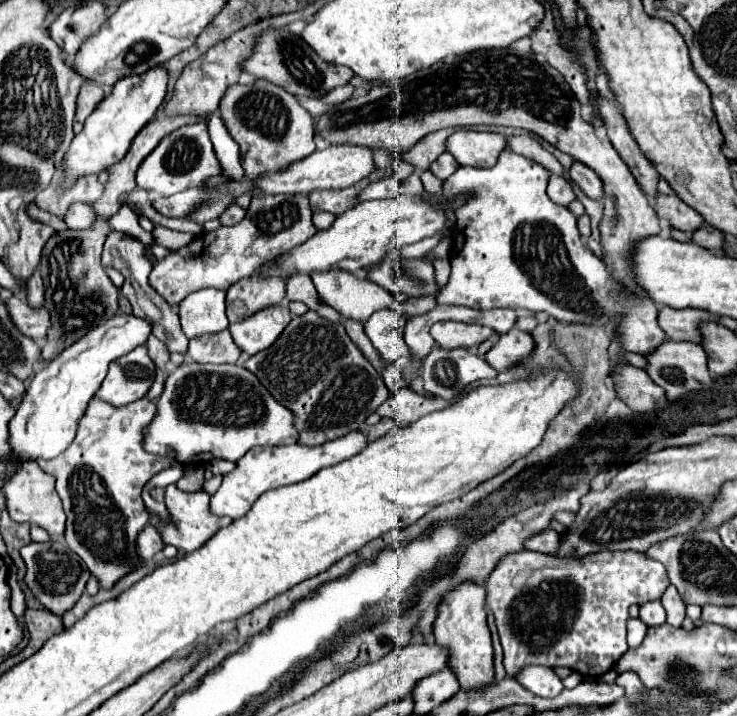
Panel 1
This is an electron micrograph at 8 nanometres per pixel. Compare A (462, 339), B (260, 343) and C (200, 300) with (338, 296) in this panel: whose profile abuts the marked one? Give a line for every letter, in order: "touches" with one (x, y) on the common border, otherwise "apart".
A: apart
B: apart
C: apart

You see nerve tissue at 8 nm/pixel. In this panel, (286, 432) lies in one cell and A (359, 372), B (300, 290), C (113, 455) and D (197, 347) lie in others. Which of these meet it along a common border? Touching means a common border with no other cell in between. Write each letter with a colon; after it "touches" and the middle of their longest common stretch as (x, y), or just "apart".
A: touches (275, 399)
B: apart
C: touches (142, 439)
D: touches (210, 362)

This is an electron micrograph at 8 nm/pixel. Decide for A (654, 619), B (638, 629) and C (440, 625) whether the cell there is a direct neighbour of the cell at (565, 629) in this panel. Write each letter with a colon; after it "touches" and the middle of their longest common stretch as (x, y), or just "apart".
A: touches (649, 601)
B: touches (626, 633)
C: touches (485, 597)

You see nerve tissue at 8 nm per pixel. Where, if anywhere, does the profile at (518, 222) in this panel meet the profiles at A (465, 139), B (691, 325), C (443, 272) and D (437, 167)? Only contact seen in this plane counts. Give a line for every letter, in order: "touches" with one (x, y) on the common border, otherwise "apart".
A: touches (484, 167)
B: touches (659, 324)
C: touches (450, 272)
D: touches (452, 173)

